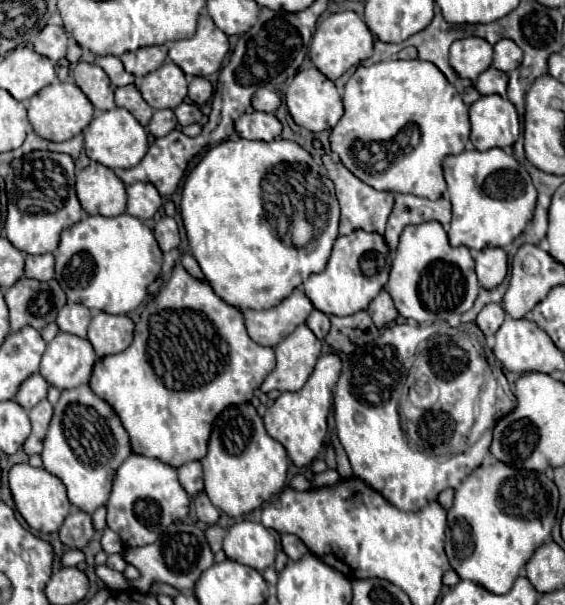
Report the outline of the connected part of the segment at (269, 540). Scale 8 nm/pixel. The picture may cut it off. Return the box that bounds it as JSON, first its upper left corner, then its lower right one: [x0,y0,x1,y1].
[224,520,276,572]

